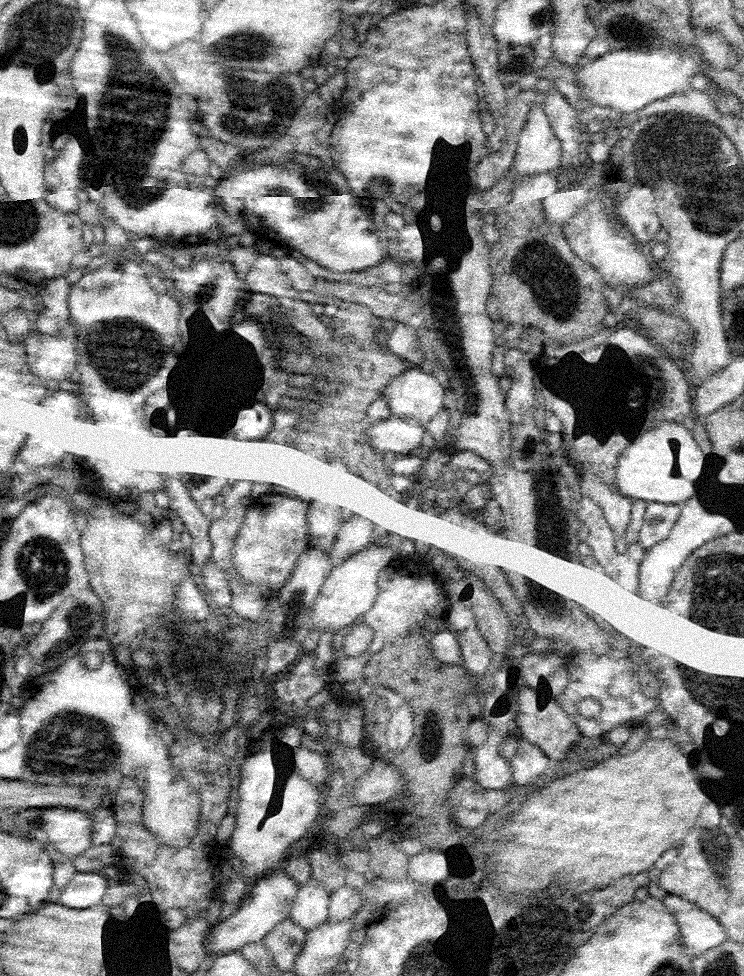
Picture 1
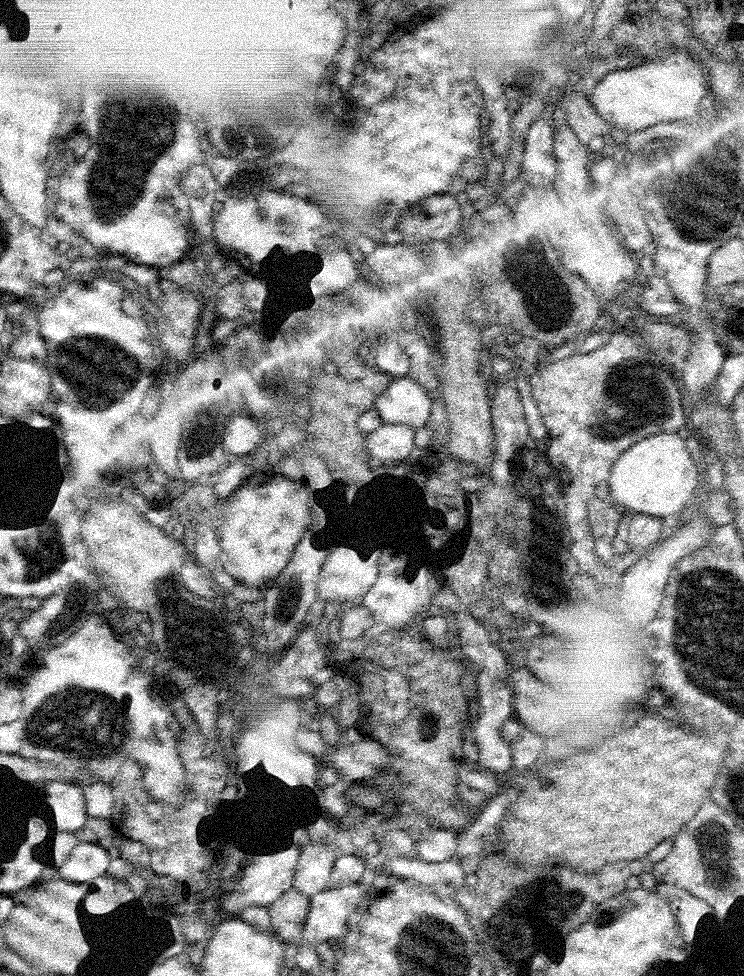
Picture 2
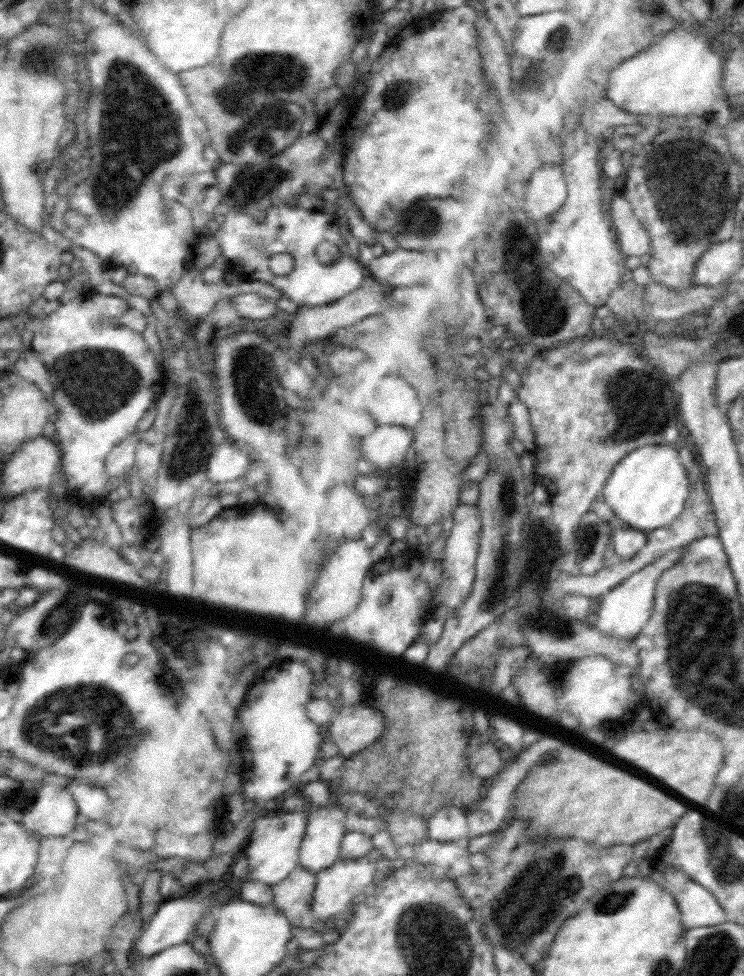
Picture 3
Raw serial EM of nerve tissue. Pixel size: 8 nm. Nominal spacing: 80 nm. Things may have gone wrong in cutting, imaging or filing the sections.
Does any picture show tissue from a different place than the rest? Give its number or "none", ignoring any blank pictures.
none

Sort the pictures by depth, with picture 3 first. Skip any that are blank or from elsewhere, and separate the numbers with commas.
3, 2, 1

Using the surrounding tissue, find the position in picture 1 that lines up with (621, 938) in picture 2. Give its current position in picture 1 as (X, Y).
(626, 951)

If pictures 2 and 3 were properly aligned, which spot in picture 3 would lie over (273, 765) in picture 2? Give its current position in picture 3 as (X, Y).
(280, 735)

